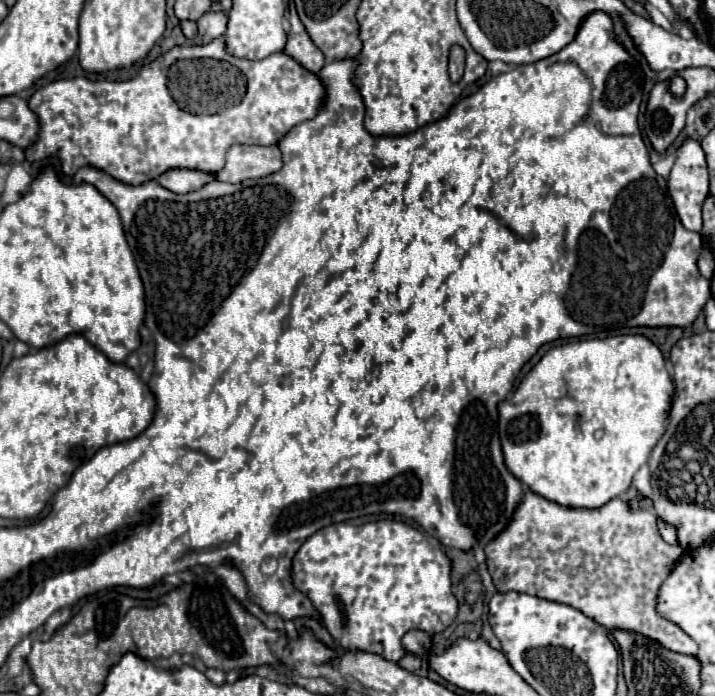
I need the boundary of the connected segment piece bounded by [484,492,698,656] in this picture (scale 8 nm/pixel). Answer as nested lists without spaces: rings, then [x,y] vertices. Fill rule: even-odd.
[[[526,492],[510,526],[498,534],[484,552],[498,592],[516,590],[570,604],[606,630],[622,628],[638,632],[650,640],[658,640],[666,650],[688,656],[698,654],[696,642],[656,612],[656,592],[680,562],[684,550],[662,540],[656,528],[656,516],[648,510],[634,510],[620,498],[610,500],[602,508],[574,510]],[[572,542],[580,546],[586,560],[570,572],[568,566],[576,566],[576,562],[570,562],[570,558],[562,554]]]

